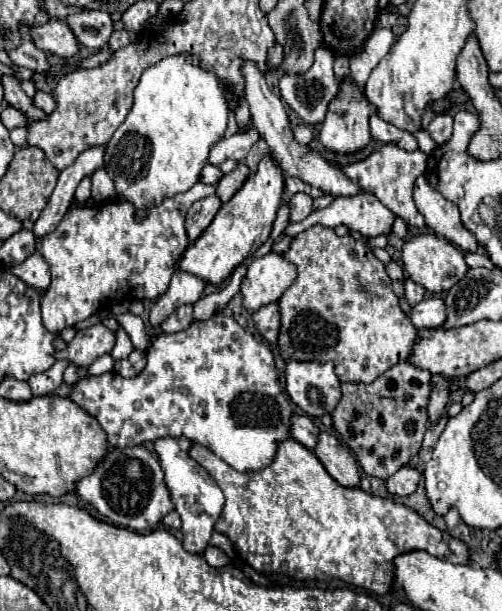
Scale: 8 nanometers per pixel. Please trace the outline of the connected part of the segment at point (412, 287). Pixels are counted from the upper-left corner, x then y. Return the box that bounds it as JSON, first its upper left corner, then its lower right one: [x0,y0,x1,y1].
[405,279,425,305]

